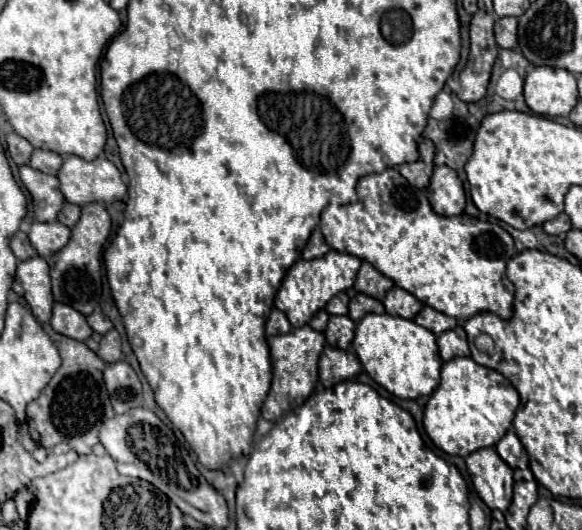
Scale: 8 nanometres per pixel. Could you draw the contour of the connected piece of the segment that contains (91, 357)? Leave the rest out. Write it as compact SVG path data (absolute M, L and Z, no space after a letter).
M42 324L42 328L58 346L62 356L62 366L46 384L46 388L40 392L40 396L32 400L26 408L30 436L34 438L36 444L42 444L46 450L66 440L78 454L90 454L92 446L98 442L98 430L102 422L114 416L102 378L106 364L84 342L54 332L50 324Z

